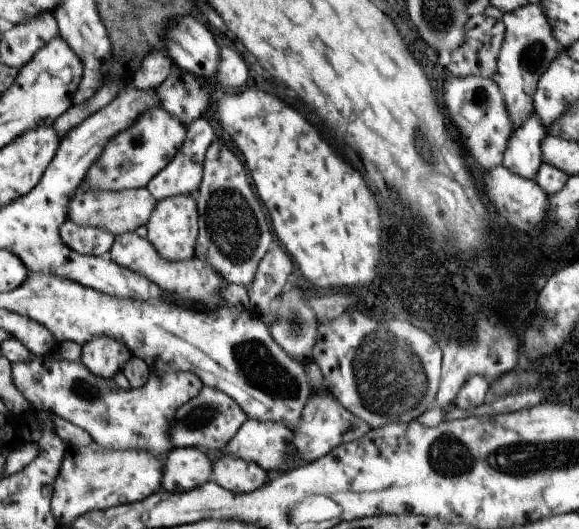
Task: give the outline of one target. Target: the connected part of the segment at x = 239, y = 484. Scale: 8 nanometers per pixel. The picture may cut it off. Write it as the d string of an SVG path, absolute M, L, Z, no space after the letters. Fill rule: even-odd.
M224 453L221 460L212 462L210 478L234 494L245 494L264 487L275 474L265 472L256 463L246 463Z

